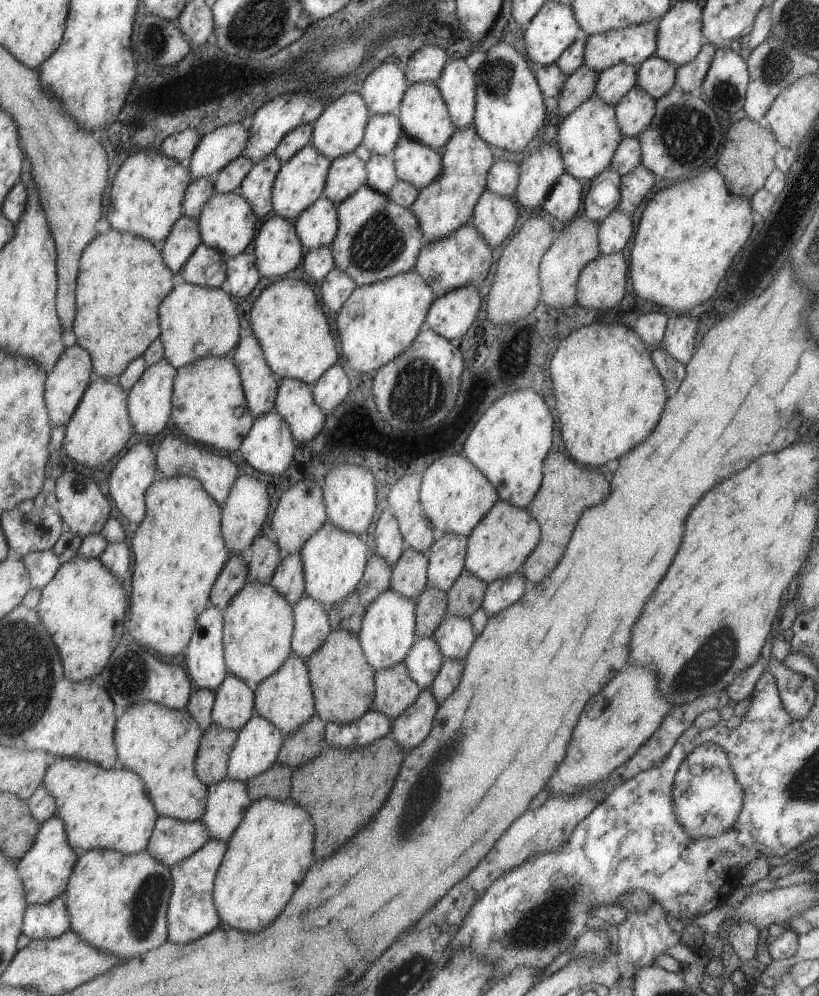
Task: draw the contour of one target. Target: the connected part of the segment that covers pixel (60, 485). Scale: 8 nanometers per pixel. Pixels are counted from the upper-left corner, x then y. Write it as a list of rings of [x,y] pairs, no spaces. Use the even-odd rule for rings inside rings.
[[[74,470],[64,471],[56,480],[55,494],[58,507],[56,508],[62,517],[66,528],[85,537],[90,533],[100,533],[103,524],[110,517],[110,502],[100,491],[98,484],[84,473]]]

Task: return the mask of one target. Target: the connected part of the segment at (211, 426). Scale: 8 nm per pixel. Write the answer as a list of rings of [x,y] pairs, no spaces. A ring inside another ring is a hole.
[[[205,356],[181,366],[173,384],[171,419],[182,434],[216,450],[234,452],[250,432],[254,416],[248,408],[239,368],[231,357]]]

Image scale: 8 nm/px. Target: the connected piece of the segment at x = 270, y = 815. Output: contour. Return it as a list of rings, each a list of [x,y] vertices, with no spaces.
[[[270,797],[252,800],[227,842],[228,850],[215,878],[213,899],[221,922],[244,932],[258,932],[278,916],[314,862],[314,838],[314,821],[310,813],[292,798],[284,801]]]

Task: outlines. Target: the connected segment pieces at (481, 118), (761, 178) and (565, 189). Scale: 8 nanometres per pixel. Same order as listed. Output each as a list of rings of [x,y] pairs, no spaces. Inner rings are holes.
[[[497,42],[485,51],[486,61],[475,72],[477,91],[473,125],[478,136],[492,147],[522,152],[538,141],[538,130],[546,120],[544,96],[535,73],[509,42]]]
[[[746,116],[739,121],[732,120],[722,149],[713,163],[725,178],[730,192],[751,199],[765,186],[766,179],[776,169],[775,154],[778,148],[778,142],[771,129]]]
[[[564,172],[558,177],[550,194],[544,199],[540,210],[549,219],[568,223],[580,210],[582,196],[584,196],[582,181],[570,173]]]

